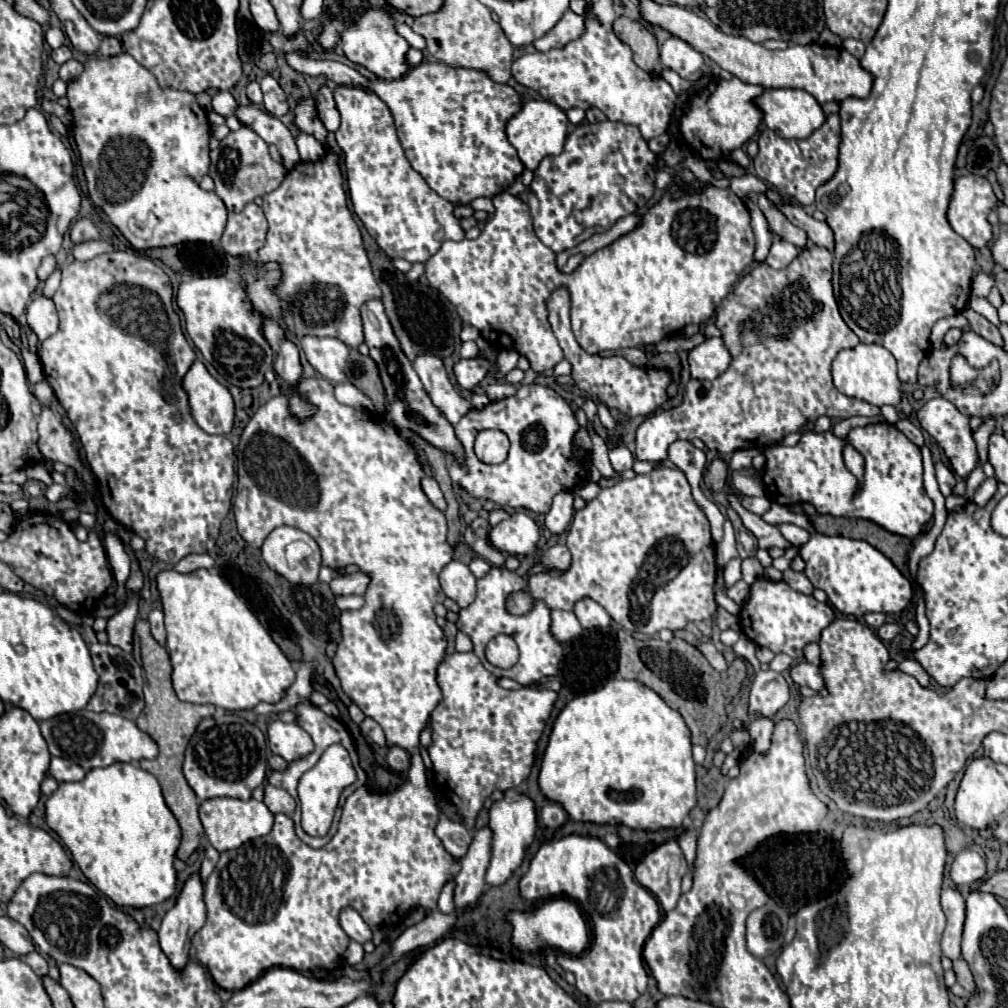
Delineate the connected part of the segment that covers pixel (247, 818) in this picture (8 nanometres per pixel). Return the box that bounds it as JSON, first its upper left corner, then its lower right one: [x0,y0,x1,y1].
[200,798,274,852]

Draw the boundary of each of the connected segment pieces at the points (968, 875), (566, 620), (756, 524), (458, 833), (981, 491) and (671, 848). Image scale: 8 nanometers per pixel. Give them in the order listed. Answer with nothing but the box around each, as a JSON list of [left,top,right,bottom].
[[950,850,986,886],[550,610,582,644],[726,494,790,550],[436,816,472,858],[974,478,996,506],[634,840,688,912]]

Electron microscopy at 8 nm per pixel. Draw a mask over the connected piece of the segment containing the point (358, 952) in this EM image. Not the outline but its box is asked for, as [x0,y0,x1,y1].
[343,942,364,964]

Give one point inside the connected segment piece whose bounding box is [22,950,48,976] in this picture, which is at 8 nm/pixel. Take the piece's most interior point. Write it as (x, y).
(34, 960)

